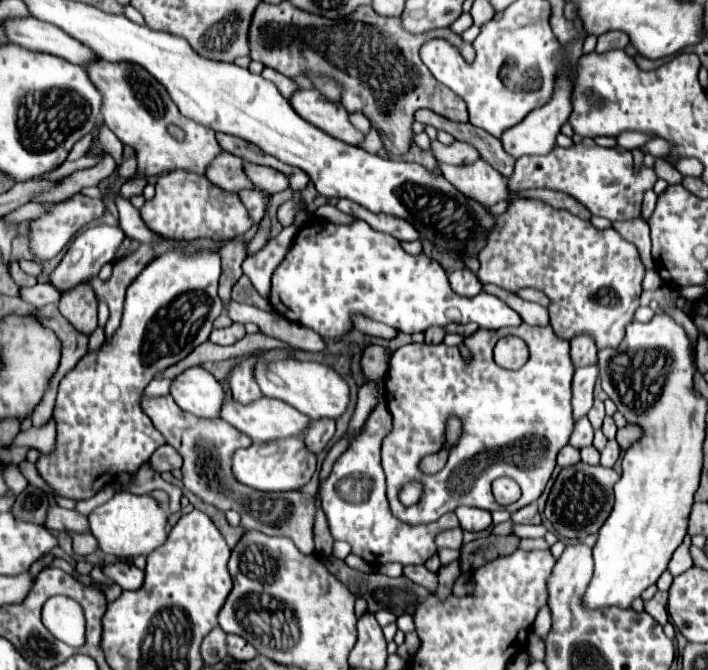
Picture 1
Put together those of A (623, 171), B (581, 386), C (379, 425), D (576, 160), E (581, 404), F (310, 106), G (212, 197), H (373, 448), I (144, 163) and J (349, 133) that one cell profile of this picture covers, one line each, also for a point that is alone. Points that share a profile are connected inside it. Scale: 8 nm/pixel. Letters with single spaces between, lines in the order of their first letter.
A D
B E
C H
F J
G
I

